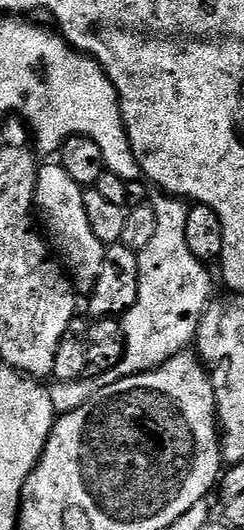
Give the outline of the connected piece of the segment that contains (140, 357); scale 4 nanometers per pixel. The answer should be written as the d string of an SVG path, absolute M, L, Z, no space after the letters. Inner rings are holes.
M179 198L167 201L169 204L157 207L158 234L150 241L150 246L139 249L140 290L138 302L124 313L122 323L126 330L126 354L114 370L106 374L93 376L72 382L56 382L50 391L54 410L57 414L78 410L94 394L122 378L142 374L162 366L170 358L185 351L195 341L196 331L204 317L204 311L214 299L212 276L208 273L209 265L199 260L186 242L186 218L189 205ZM189 344L189 345L188 345Z

